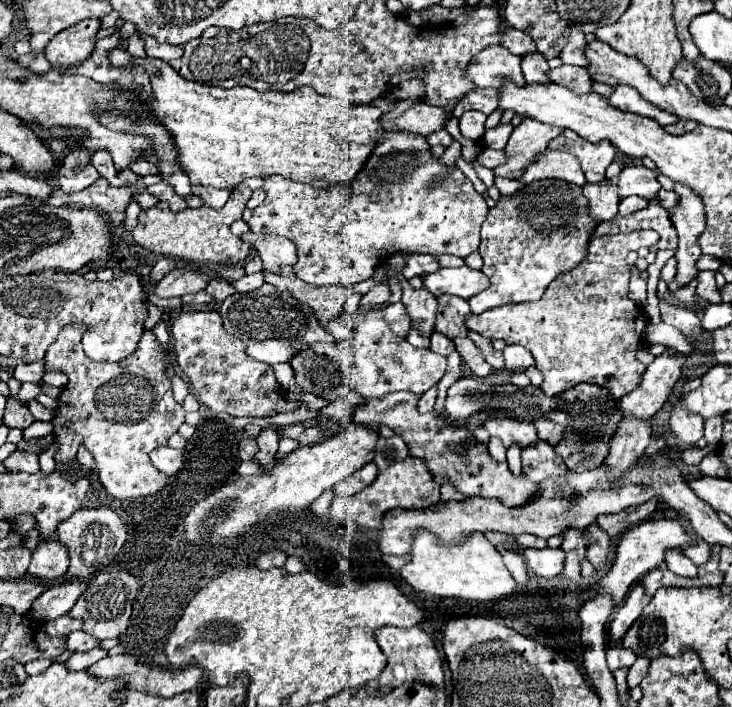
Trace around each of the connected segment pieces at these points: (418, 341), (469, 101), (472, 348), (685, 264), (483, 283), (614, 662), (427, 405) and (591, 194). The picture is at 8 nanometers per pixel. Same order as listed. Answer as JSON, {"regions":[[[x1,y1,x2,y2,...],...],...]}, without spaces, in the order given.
{"regions":[[[410,327,410,331,408,331,408,337,406,337,414,347,428,347,430,345,430,337,422,337,420,333,418,333,418,327]],[[476,87,470,93,466,93,466,97,462,97,458,101,458,105,454,107,452,115,460,117,468,109,476,109,476,111,482,111,482,113,490,115,496,109,496,105,498,105,496,95,498,95,496,89,490,89,490,87,488,89,480,89,480,87]],[[456,337,456,339,452,339,454,341,454,345,456,345,456,351,462,355,462,361,470,367,470,371,474,373,474,375,478,375,478,377,484,377,484,375,488,375,490,371,492,371,492,367,484,361,484,357,482,357,482,353,478,351,478,347,468,339,468,337]],[[674,183,674,193,680,197,674,211,670,211,670,219,678,231,678,249,674,255,678,259,676,279,686,285,698,275,696,261,702,255,698,247,698,233,702,233,706,225,704,205,702,199,682,183]],[[466,265,458,269,438,269,436,273,424,275,424,287,434,295,450,293,462,299,470,299,472,295,484,291,488,285,490,281,484,273,474,271]],[[610,647,606,651,606,659,608,659,608,667,612,671,622,669,622,667,632,667,632,663,636,661,636,655,630,649,624,647]],[[432,387,432,389,428,389,428,391,420,397,420,401,418,401,418,411,420,411,420,413,432,411,432,405,434,405,436,395,438,395,438,391,436,391,436,389,438,389,438,387]],[[608,181,600,183,586,183,584,195,590,201,590,217,594,221,608,221,616,217,618,209,616,203,620,203,620,197,616,193,616,185,610,185]]]}

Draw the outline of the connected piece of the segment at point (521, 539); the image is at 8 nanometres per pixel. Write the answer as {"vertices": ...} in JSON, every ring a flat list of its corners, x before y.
{"vertices":[[516,535,514,541,516,541,516,545,520,545,522,549,526,549,526,547,536,547,536,549,540,549,540,547,546,545,544,539,538,539,538,537,532,537,532,535]]}

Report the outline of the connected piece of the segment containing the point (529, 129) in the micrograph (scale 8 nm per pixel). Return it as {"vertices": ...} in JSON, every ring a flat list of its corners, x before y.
{"vertices":[[522,119,522,123,512,131,508,145,504,151,508,153,508,163,500,165,494,169,496,177,508,177,508,179,518,179,518,175,532,165,548,147,548,143,562,135,564,129,544,125,534,119]]}

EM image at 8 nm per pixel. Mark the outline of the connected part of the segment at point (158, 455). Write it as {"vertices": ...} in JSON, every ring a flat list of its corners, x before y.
{"vertices":[[162,447,156,449,152,453,152,463,166,475,174,475,178,473,178,469,182,469,182,451,172,449,172,447]]}

